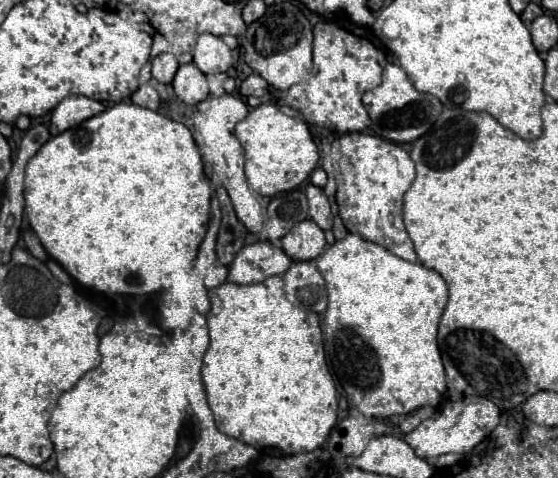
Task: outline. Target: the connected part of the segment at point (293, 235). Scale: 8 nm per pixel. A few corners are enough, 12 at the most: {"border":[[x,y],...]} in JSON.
{"border":[[310,219],[294,225],[282,251],[312,261],[326,249],[324,231]]}

